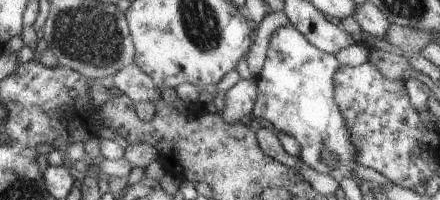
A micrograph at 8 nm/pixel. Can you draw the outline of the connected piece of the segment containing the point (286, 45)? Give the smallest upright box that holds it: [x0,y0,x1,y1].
[251,22,358,181]

